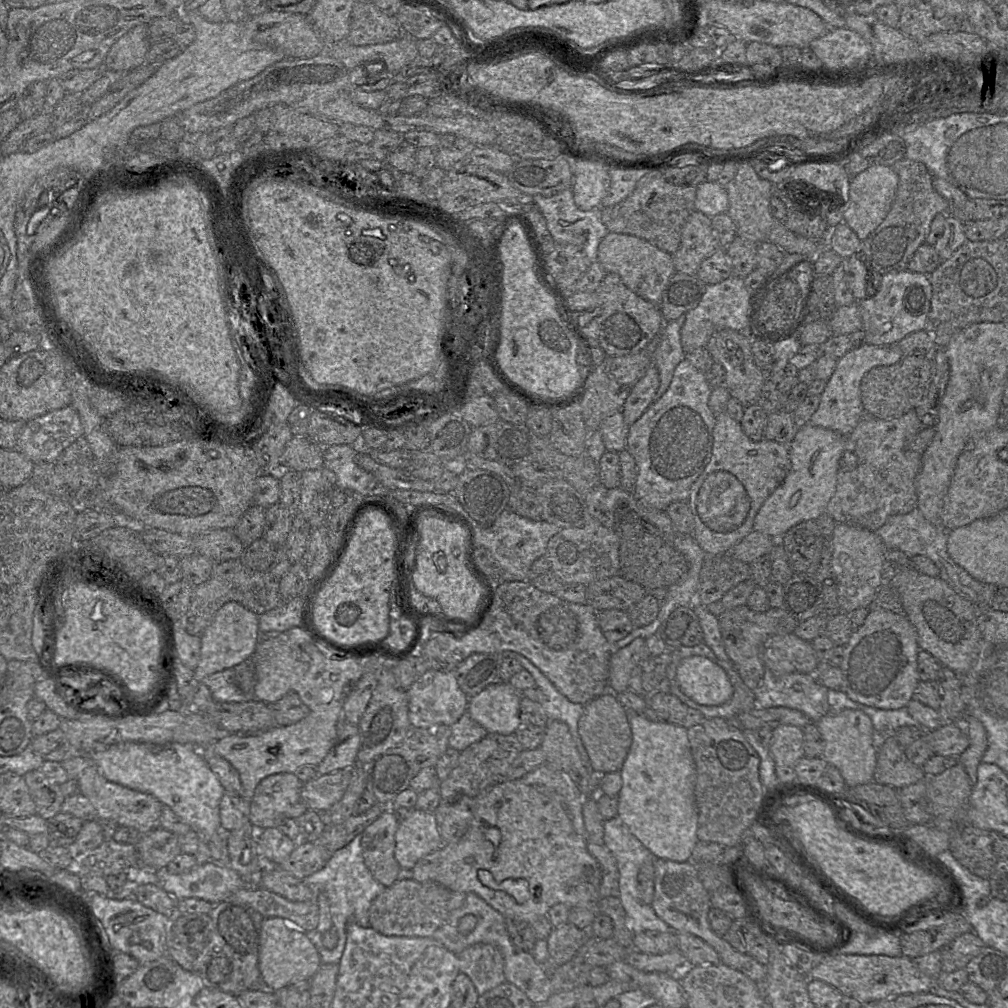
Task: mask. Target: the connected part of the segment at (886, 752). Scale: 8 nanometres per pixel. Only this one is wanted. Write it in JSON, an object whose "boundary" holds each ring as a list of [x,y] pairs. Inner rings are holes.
{"boundary":[[[888,736],[877,750],[873,782],[900,790],[926,780],[922,767],[912,764],[894,736]]]}

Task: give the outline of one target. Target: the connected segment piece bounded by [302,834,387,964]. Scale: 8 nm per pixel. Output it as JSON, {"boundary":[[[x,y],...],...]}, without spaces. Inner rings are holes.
{"boundary":[[[359,834],[349,844],[334,851],[327,864],[321,870],[302,879],[309,887],[321,889],[326,893],[330,903],[333,927],[338,934],[338,943],[336,947],[327,949],[321,943],[321,934],[317,931],[306,932],[319,952],[321,964],[339,964],[347,941],[347,922],[353,919],[364,928],[370,927],[370,906],[373,900],[387,888],[373,877],[365,865],[361,842],[362,835]]]}

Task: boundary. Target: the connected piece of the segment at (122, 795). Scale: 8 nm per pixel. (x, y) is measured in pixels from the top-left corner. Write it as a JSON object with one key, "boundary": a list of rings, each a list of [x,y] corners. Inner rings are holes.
{"boundary":[[[72,754],[62,762],[62,766],[70,779],[78,782],[80,792],[96,809],[98,820],[115,821],[119,826],[136,829],[141,835],[159,827],[163,804],[154,796],[107,780],[100,774],[97,765],[88,755]]]}

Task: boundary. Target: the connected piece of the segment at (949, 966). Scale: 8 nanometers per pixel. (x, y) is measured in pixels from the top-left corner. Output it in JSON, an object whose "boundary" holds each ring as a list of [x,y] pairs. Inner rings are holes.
{"boundary":[[[965,933],[941,948],[943,973],[964,969],[985,947],[984,942],[974,933]]]}

